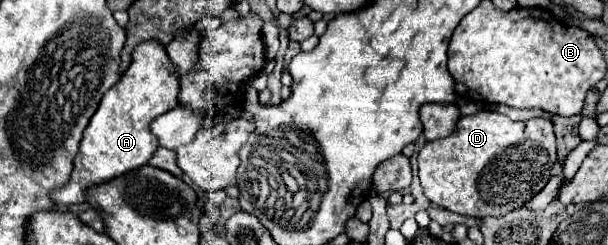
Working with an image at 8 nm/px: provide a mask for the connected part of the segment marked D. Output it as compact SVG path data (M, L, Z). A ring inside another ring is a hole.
M481 111L461 117L453 135L423 145L419 151L419 181L423 185L425 197L447 211L479 219L489 215L497 217L507 215L531 201L531 197L535 197L547 185L555 163L555 133L551 121L539 117L517 123L497 111Z

